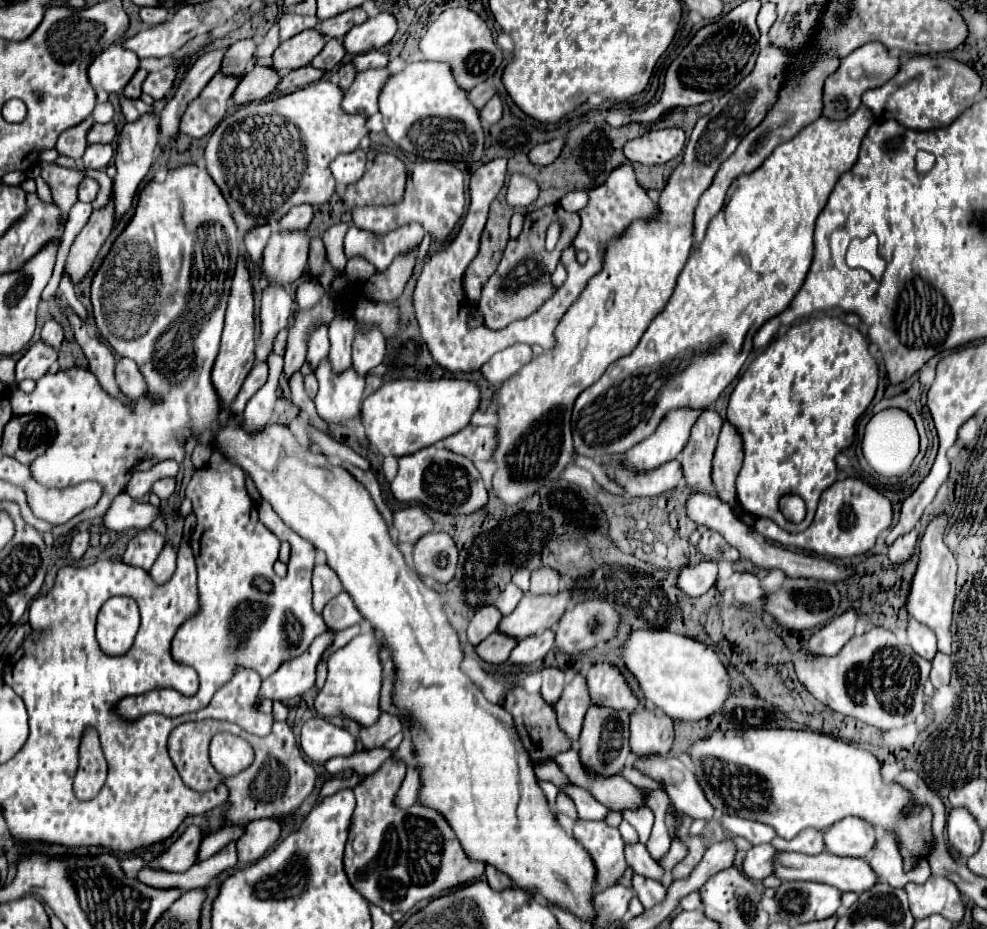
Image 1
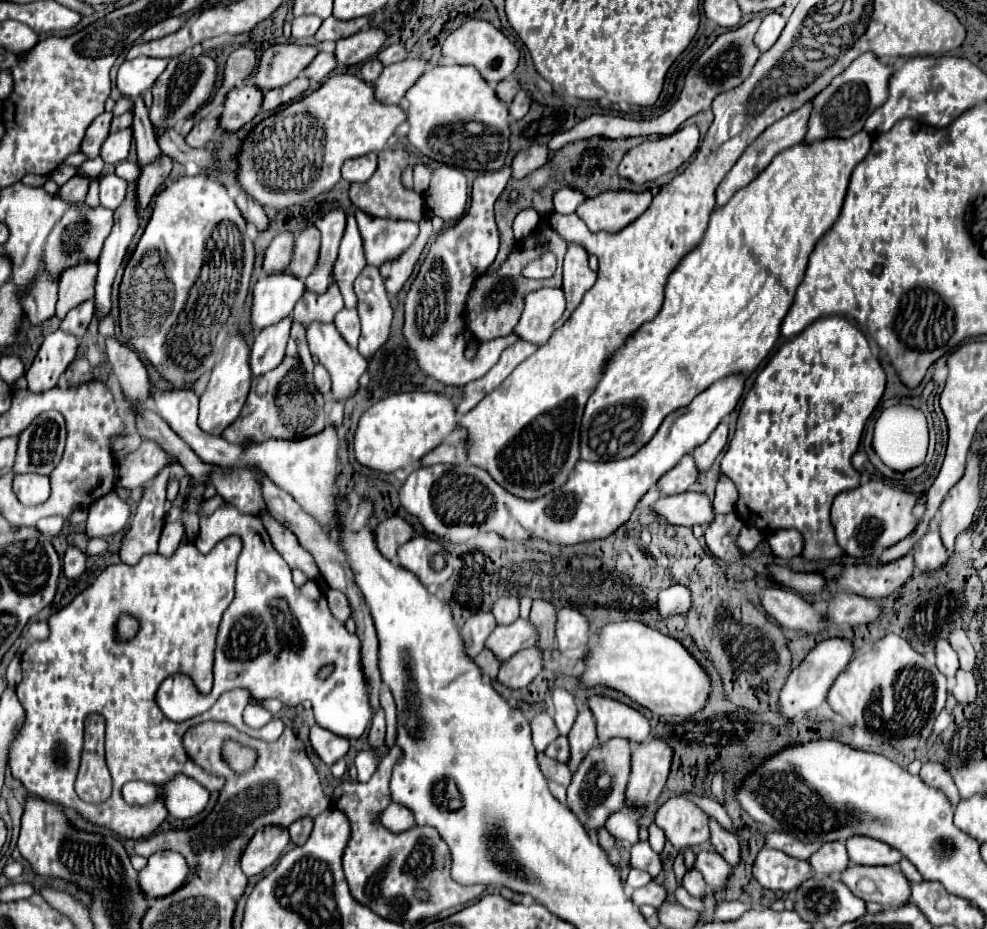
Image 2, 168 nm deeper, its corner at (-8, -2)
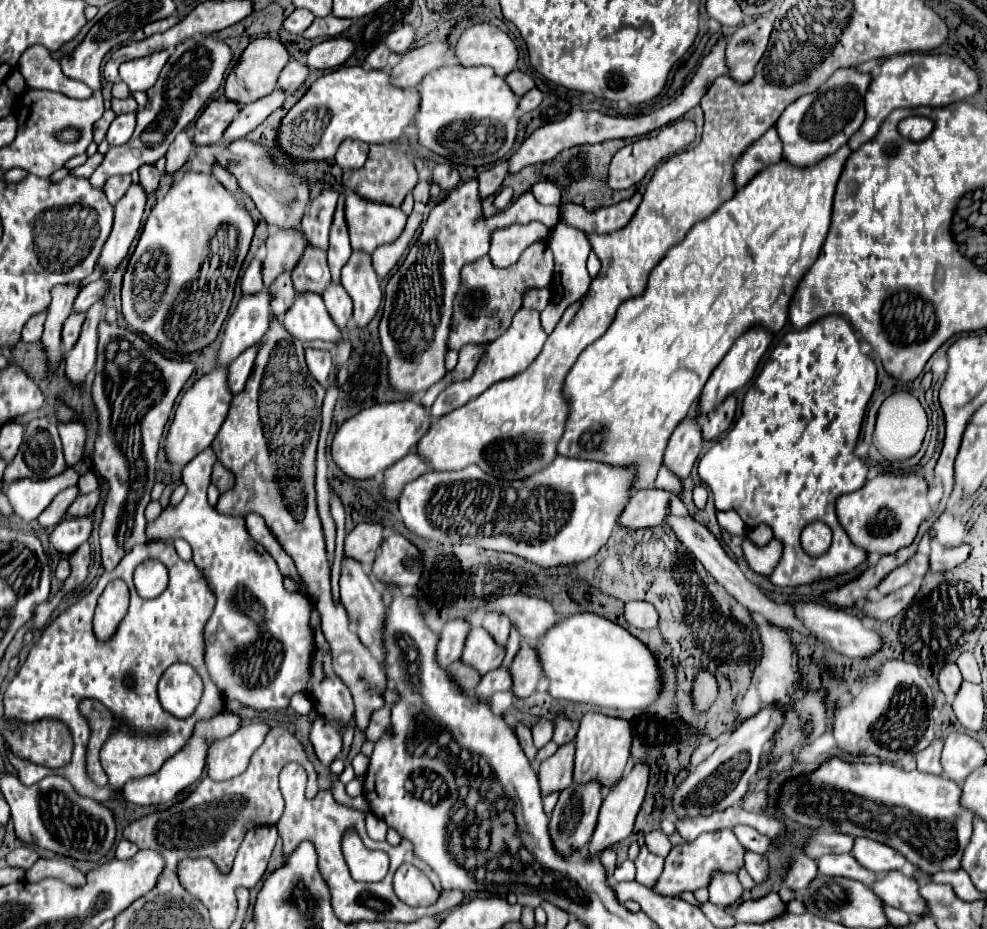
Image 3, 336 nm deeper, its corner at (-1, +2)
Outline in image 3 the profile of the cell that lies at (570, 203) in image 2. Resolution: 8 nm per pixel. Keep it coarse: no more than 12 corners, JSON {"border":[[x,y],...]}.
{"border":[[549,180],[531,188],[541,204],[561,204],[561,190]]}

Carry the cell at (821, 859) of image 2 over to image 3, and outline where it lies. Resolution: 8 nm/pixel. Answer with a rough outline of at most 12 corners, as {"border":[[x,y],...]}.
{"border":[[827,854],[817,860],[819,874],[871,884],[877,876],[851,854]]}

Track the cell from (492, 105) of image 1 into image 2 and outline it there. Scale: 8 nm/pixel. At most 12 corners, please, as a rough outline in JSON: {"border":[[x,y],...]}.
{"border":[[524,90],[510,104],[512,120],[524,118],[532,104]]}

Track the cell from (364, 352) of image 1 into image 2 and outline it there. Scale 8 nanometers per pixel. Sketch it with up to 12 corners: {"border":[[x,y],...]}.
{"border":[[378,268],[354,282],[362,320],[358,352],[388,340],[392,306]]}

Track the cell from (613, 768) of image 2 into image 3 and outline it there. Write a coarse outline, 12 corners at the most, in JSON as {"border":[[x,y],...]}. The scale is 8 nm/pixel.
{"border":[[573,782],[561,790],[549,824],[557,852],[589,844],[603,786]]}

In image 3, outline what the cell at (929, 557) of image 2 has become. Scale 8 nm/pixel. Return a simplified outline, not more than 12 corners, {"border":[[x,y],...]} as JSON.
{"border":[[931,538],[931,572],[947,572],[967,560],[971,548],[947,548]]}

